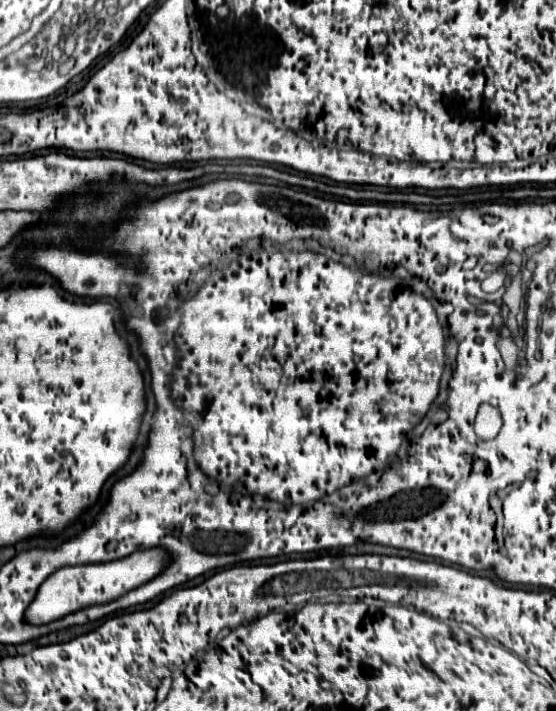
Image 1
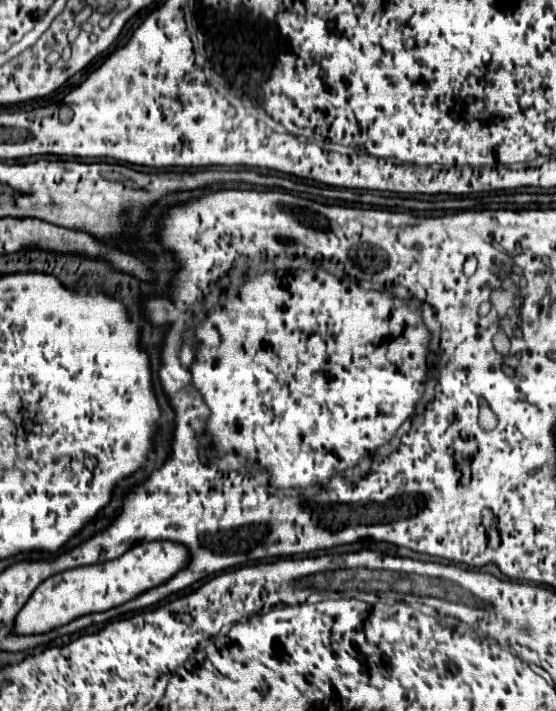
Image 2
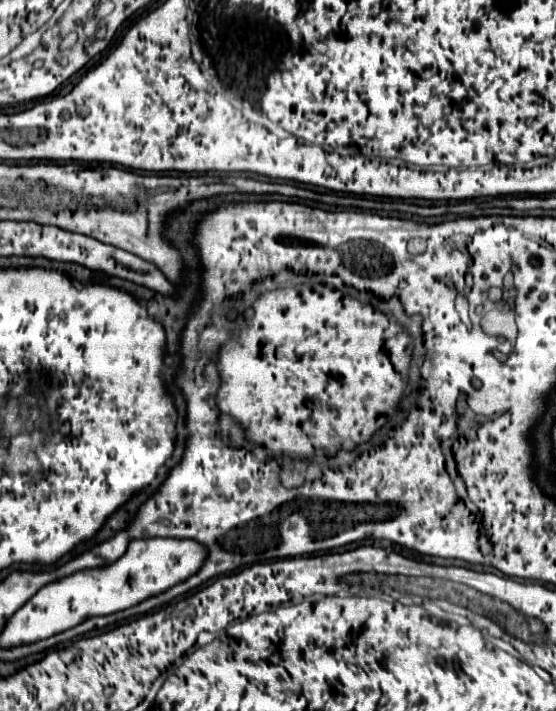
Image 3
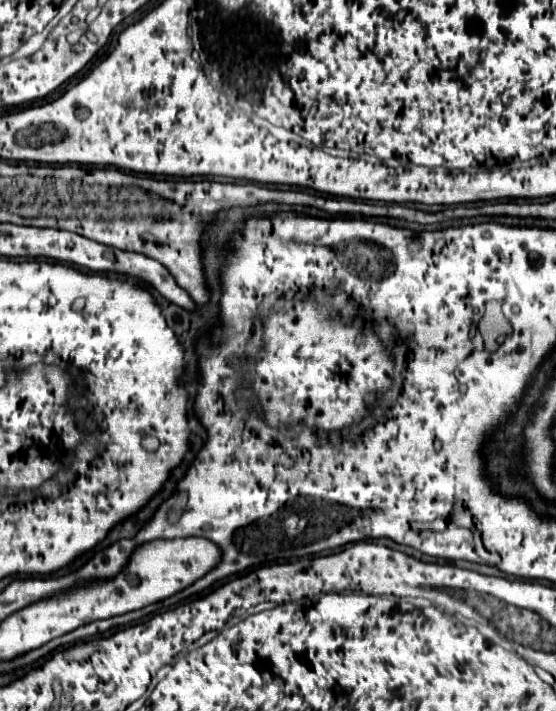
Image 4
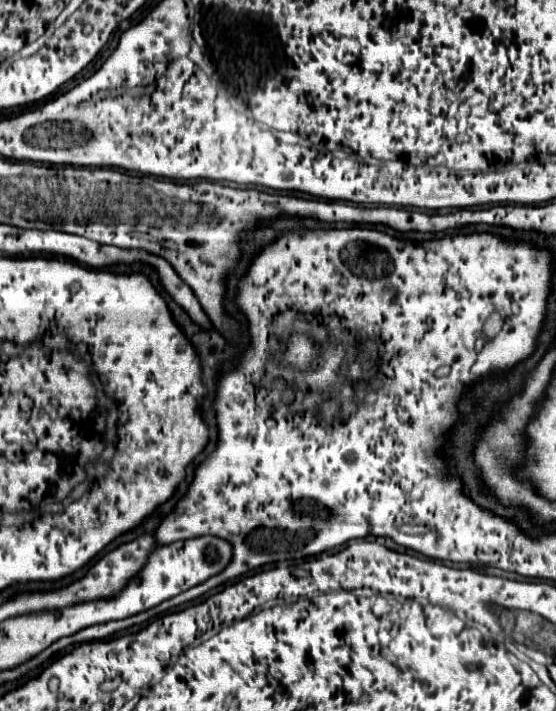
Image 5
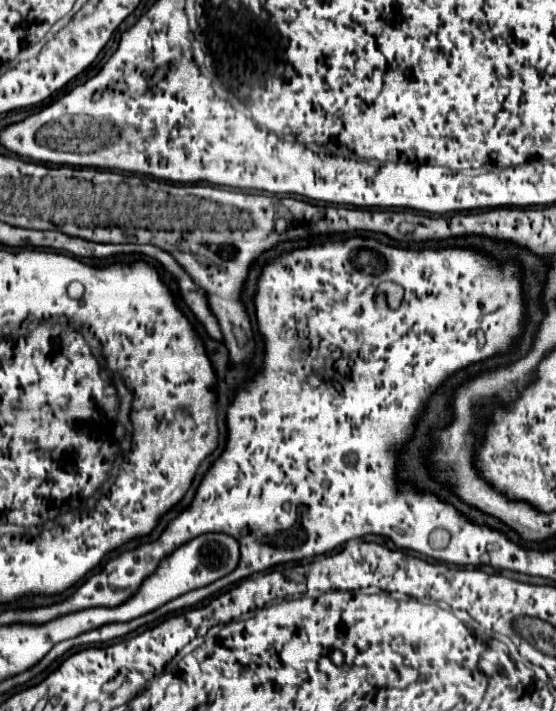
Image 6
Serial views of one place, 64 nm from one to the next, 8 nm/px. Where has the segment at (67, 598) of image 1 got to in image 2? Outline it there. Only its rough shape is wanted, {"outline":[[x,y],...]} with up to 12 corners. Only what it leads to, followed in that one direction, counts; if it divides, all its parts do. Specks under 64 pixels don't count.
{"outline":[[140,542],[36,588],[18,634],[48,632],[166,582],[182,544]]}

